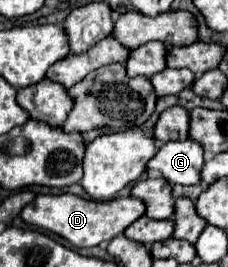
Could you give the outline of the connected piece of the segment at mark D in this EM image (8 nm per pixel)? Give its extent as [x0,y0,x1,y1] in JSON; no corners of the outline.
[21,195,145,247]

